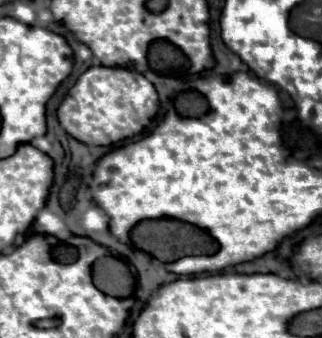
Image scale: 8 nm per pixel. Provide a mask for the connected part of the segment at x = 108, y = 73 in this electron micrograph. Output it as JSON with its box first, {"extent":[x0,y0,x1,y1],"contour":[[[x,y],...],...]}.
{"extent":[56,66,158,146],"contour":[[[90,66],[68,90],[62,104],[56,110],[60,126],[72,138],[90,146],[110,146],[114,142],[140,134],[156,112],[158,94],[154,86],[140,72],[120,66]]]}

